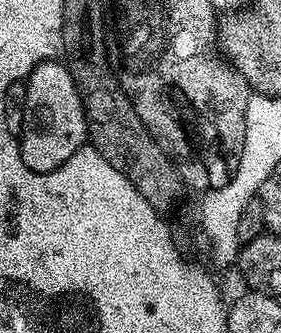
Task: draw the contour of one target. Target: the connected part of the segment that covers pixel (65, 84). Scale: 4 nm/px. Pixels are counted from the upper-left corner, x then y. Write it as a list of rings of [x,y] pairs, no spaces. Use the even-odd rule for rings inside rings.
[[[58,60],[36,65],[24,83],[23,124],[18,135],[20,155],[31,171],[48,174],[71,161],[80,146],[87,143],[88,123],[83,98],[67,65]]]

